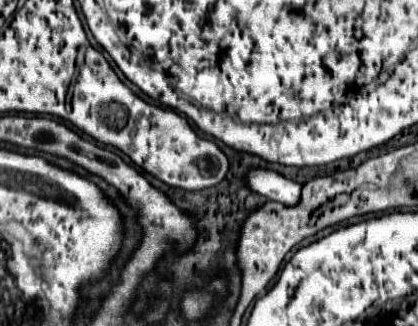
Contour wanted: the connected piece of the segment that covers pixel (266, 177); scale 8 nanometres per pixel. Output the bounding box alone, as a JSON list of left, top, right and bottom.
[245,166,301,206]

